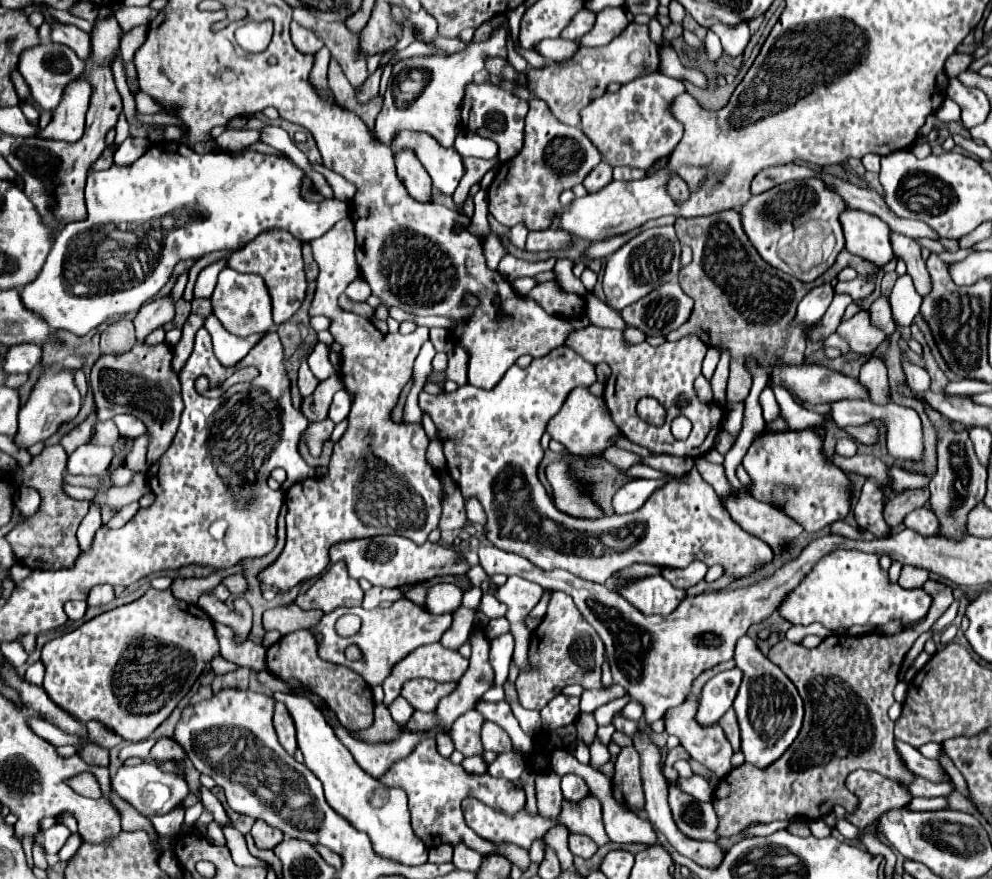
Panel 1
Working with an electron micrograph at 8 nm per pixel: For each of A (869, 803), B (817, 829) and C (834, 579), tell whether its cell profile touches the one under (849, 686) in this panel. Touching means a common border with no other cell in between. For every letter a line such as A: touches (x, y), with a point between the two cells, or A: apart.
A: touches (870, 770)
B: touches (813, 819)
C: touches (928, 609)

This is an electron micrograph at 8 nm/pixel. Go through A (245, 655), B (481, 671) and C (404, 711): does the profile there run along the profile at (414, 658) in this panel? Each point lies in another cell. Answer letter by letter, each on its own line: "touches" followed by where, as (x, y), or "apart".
A: apart
B: touches (465, 670)
C: touches (393, 700)

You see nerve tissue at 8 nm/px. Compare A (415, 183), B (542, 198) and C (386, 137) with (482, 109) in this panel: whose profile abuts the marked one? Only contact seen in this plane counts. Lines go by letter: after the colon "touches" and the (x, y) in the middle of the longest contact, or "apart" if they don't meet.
A: apart
B: touches (523, 135)
C: touches (461, 103)

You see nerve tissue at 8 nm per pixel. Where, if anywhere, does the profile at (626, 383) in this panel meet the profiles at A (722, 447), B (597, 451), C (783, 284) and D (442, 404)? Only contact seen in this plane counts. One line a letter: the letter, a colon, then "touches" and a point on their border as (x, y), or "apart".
A: touches (716, 438)
B: touches (615, 422)
C: touches (686, 336)
D: touches (579, 354)

